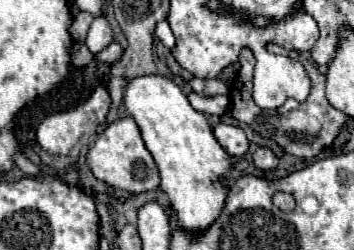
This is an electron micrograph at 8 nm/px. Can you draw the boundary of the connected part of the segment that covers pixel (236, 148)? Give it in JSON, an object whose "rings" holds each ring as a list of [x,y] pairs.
{"rings":[[[218,123],[212,127],[214,129],[214,137],[218,139],[218,143],[234,157],[240,159],[246,155],[248,151],[248,139],[246,133],[236,127],[236,125],[226,125],[226,123]]]}

